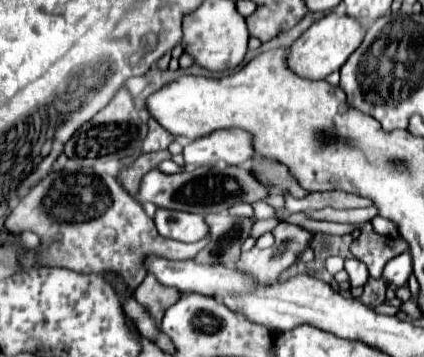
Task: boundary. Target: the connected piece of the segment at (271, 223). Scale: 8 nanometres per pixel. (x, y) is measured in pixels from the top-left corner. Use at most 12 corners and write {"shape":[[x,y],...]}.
{"shape":[[276,218],[256,220],[252,236],[260,238],[272,232]]}

